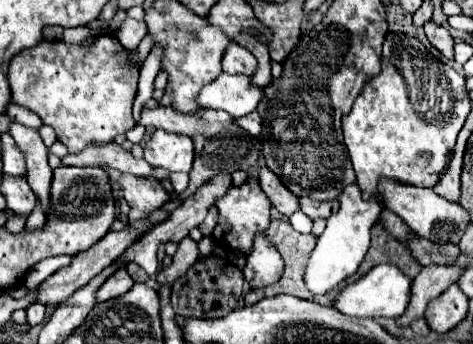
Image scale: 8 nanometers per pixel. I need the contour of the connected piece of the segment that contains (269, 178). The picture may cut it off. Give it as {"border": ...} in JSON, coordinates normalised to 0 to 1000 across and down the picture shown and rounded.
{"border":[[[554,483],[550,494],[550,541],[588,616],[613,628],[630,610],[630,576],[592,529],[592,517],[567,483]]]}

